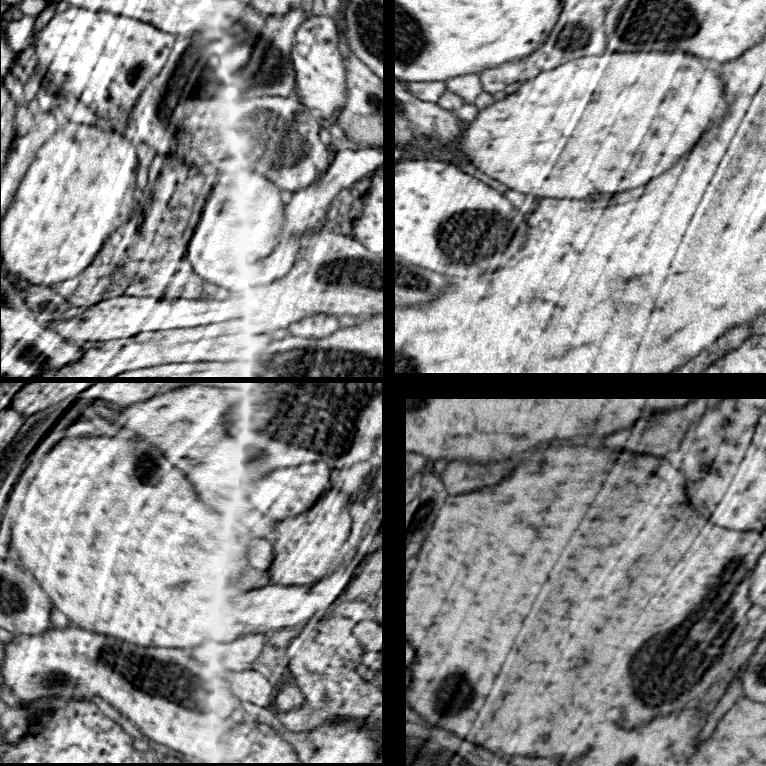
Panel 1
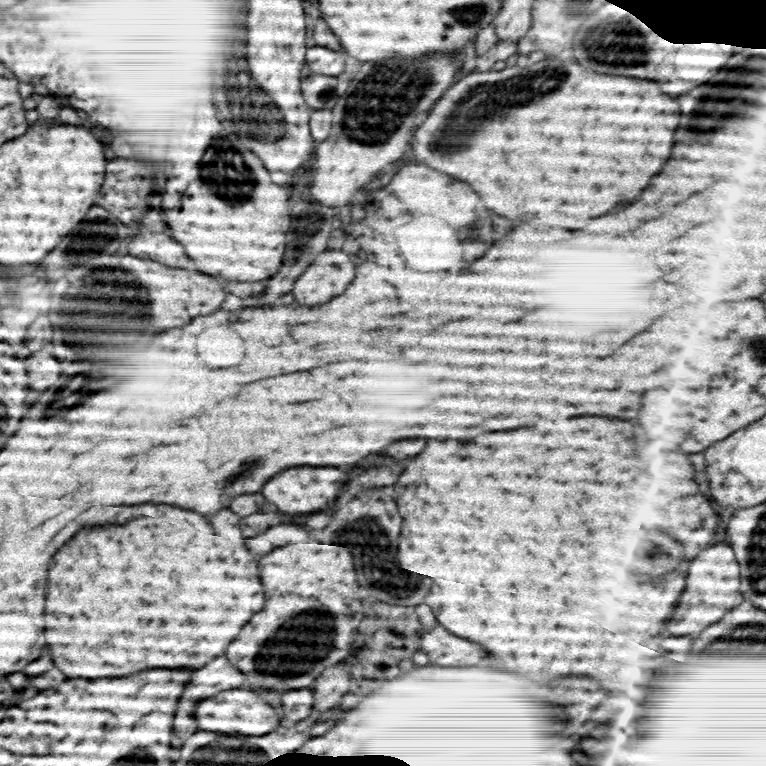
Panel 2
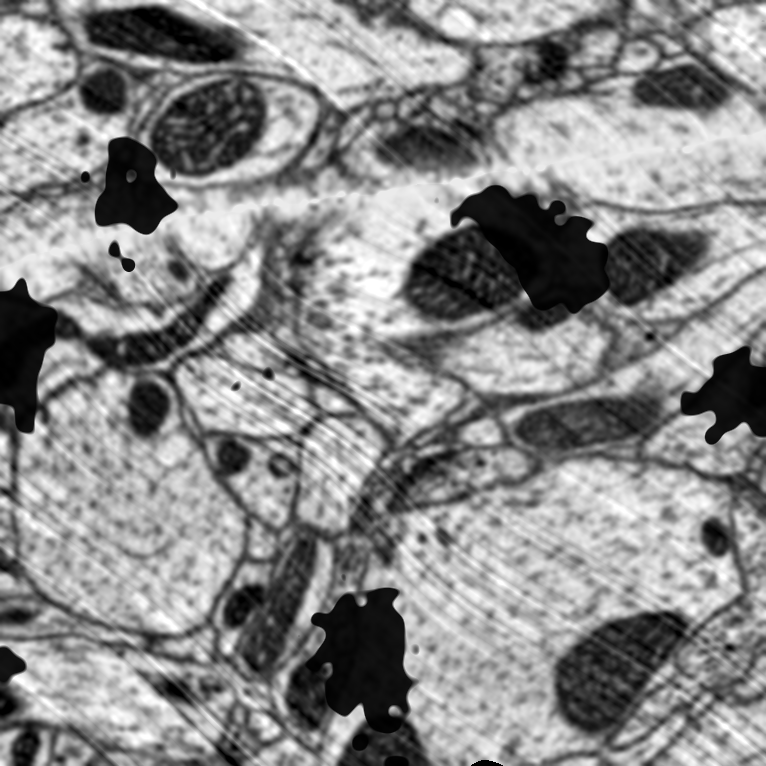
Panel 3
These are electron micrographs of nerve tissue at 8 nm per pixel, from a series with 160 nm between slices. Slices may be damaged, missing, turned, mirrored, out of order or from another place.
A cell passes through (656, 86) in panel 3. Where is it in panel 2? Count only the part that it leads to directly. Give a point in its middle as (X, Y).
(555, 144)

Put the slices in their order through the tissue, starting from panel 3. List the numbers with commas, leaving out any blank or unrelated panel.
3, 1, 2

